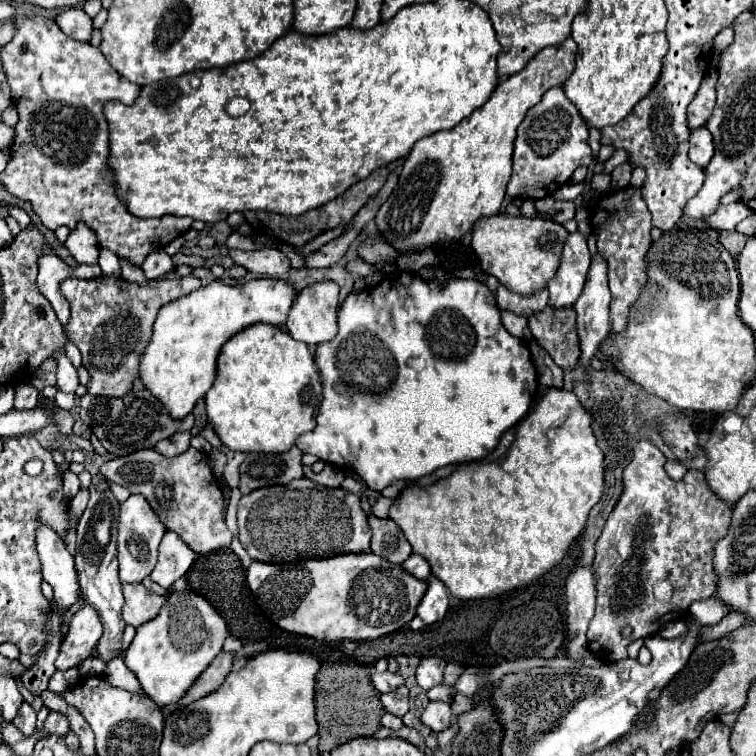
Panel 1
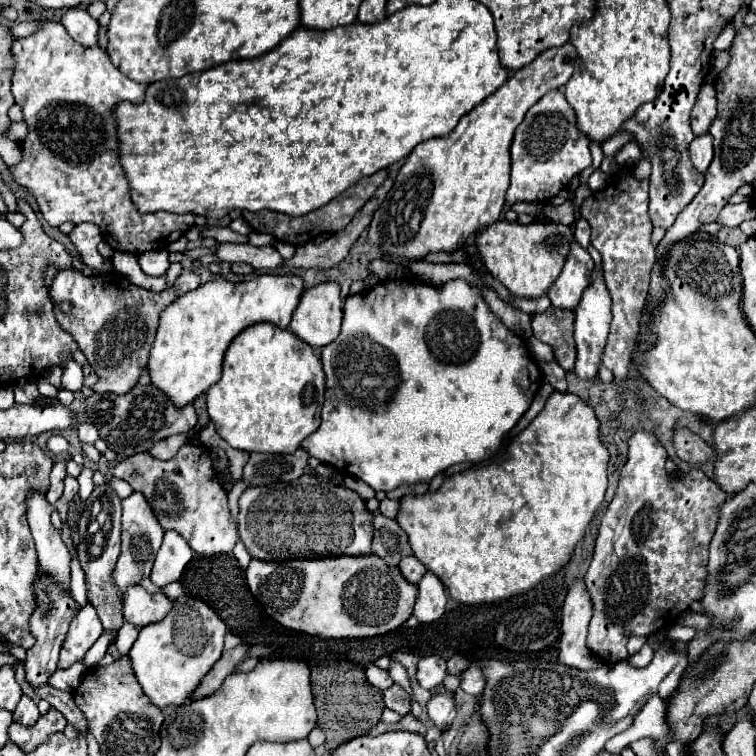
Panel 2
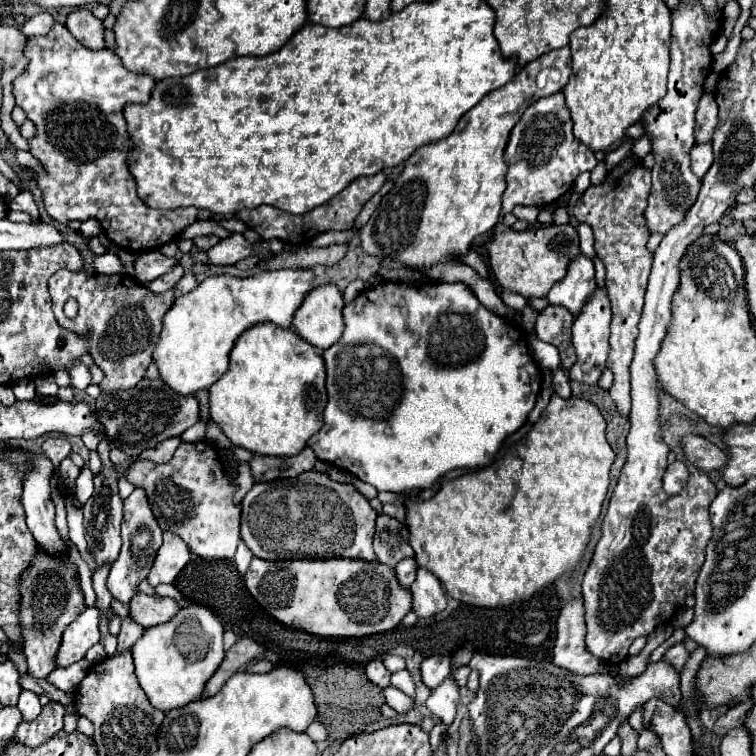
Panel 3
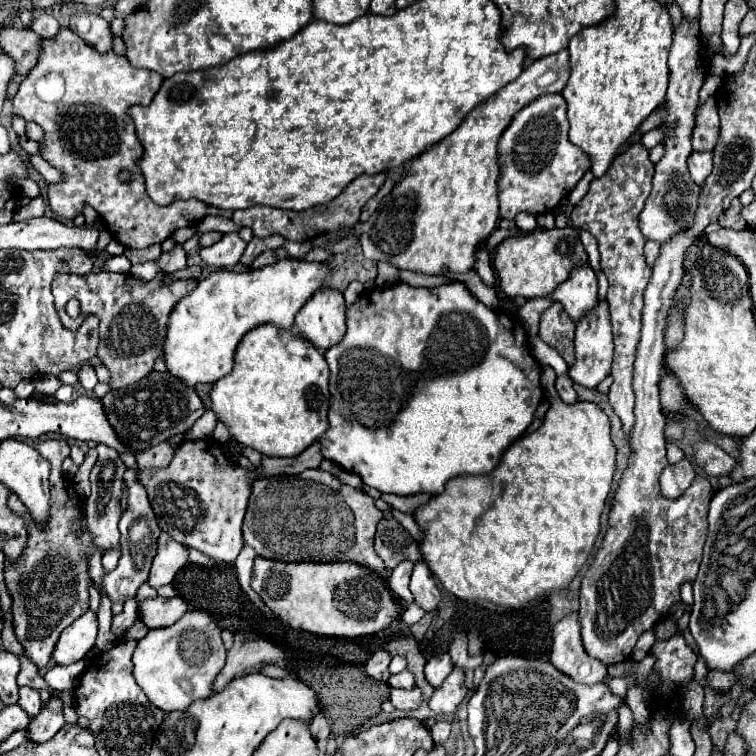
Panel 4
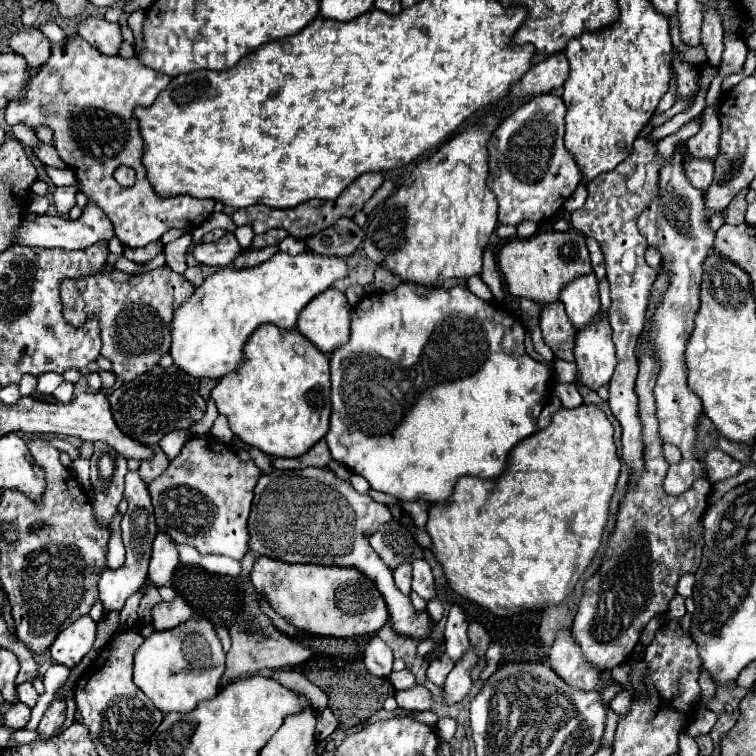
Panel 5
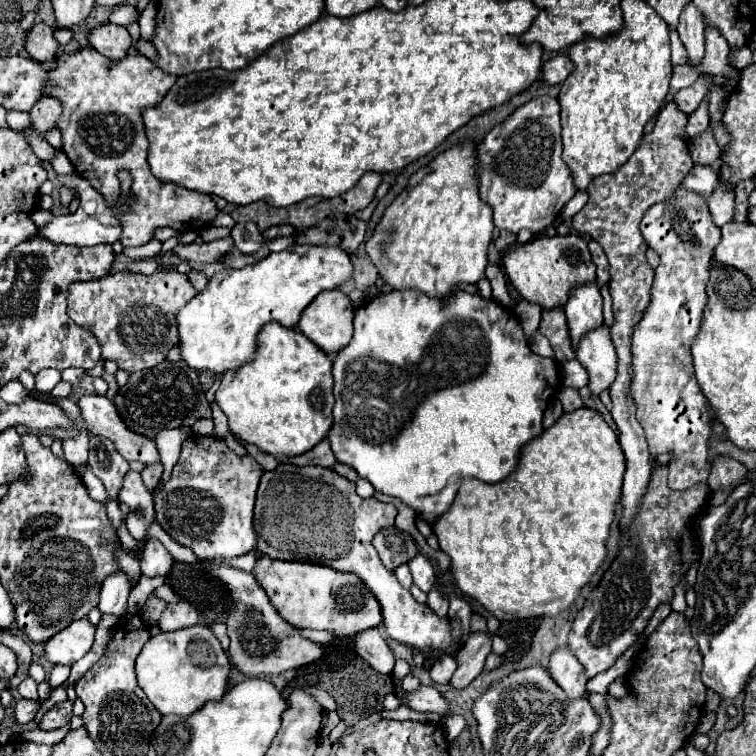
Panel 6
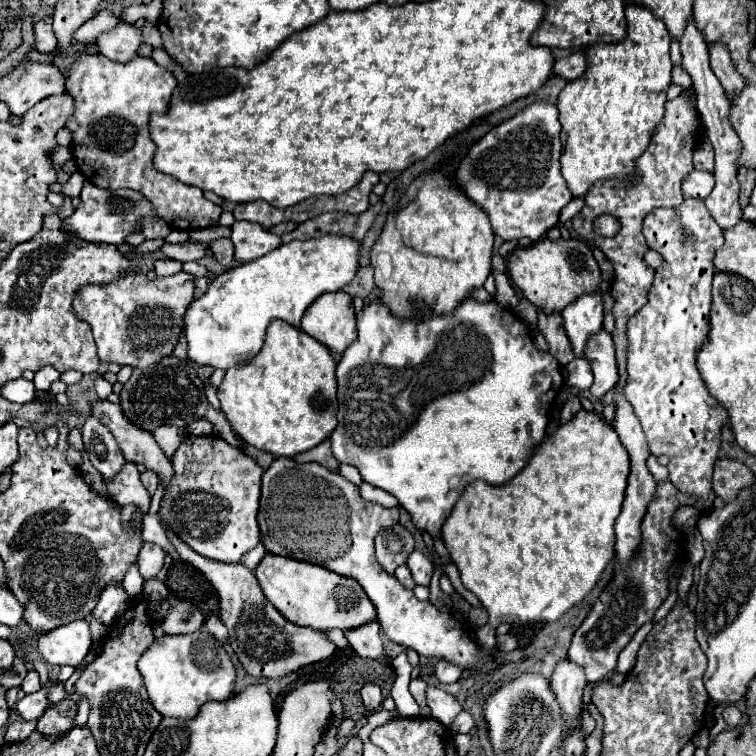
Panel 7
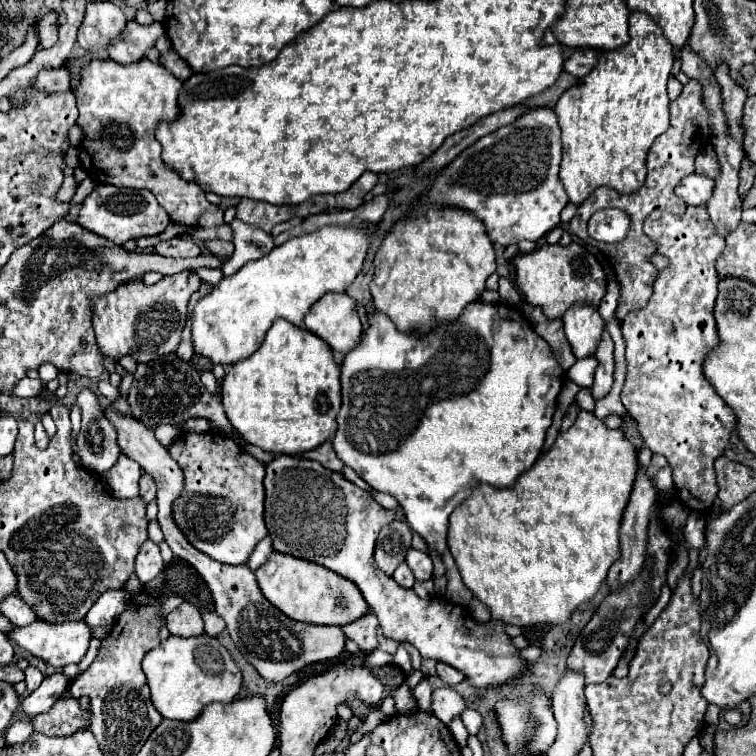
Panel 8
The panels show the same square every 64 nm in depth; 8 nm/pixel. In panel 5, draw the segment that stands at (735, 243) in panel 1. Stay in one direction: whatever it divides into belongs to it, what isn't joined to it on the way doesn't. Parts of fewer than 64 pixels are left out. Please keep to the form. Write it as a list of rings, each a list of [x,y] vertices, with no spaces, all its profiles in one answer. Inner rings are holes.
[[[742,190],[738,196],[734,196],[734,200],[728,204],[728,208],[724,210],[726,216],[724,216],[724,222],[726,224],[744,224],[744,212],[746,212],[746,196],[748,190]]]

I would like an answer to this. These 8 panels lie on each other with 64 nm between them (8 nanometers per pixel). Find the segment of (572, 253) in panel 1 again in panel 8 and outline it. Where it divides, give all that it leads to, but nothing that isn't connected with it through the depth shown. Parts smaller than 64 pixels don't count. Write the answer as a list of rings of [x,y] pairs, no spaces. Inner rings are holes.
[[[574,304],[574,308],[566,310],[562,322],[574,356],[592,356],[604,330],[604,320],[600,318],[598,308],[594,308],[594,304]]]

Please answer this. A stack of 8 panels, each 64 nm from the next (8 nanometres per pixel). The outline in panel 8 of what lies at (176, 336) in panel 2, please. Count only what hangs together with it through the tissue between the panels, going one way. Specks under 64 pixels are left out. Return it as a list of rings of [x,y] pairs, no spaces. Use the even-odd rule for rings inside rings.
[[[324,226],[318,232],[300,236],[300,238],[290,238],[282,246],[276,246],[270,254],[262,256],[260,260],[252,260],[244,264],[238,272],[232,276],[224,276],[220,284],[216,284],[208,296],[198,300],[192,308],[192,346],[194,354],[208,358],[212,364],[222,364],[230,366],[236,364],[248,356],[252,356],[270,324],[276,318],[284,318],[292,322],[294,326],[302,326],[302,320],[310,306],[320,300],[328,292],[346,292],[346,288],[354,282],[358,276],[366,250],[370,244],[370,230],[368,228],[344,228],[344,226]]]

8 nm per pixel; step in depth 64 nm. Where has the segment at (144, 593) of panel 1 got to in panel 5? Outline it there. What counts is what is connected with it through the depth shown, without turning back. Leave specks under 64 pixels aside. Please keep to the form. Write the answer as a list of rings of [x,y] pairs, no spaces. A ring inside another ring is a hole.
[[[176,596],[170,602],[160,602],[152,608],[152,626],[154,630],[170,630],[180,622],[186,622],[192,616],[192,608]]]

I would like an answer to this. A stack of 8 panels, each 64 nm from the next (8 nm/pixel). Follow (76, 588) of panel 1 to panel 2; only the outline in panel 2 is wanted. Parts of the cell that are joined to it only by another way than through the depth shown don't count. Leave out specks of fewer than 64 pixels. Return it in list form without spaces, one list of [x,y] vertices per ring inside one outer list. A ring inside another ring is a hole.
[[[34,492],[28,498],[28,524],[36,542],[40,572],[50,576],[62,592],[70,592],[70,552],[60,538],[60,532],[52,526],[50,514],[54,506],[44,494]]]

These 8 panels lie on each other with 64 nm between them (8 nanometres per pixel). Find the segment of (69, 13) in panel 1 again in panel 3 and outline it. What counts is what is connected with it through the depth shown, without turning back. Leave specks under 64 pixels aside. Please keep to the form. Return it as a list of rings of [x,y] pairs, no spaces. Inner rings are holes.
[[[78,8],[70,12],[66,18],[66,28],[86,48],[104,48],[104,24],[102,20],[94,18],[90,10]]]

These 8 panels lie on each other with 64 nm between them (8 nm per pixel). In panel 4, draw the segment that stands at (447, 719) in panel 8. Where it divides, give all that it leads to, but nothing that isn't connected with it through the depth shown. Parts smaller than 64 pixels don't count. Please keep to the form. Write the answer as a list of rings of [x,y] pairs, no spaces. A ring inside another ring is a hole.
[[[392,688],[390,690],[390,702],[394,704],[396,710],[414,710],[422,704],[422,694],[418,688],[412,688],[412,690]]]

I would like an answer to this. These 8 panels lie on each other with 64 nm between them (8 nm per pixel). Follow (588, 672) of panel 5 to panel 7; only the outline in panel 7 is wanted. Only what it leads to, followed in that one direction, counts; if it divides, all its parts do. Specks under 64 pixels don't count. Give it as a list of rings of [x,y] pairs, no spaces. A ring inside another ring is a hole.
[[[570,658],[558,660],[550,678],[550,686],[558,696],[558,702],[564,710],[564,718],[568,720],[568,724],[572,724],[572,720],[582,710],[582,690],[586,686],[586,676],[582,668]]]

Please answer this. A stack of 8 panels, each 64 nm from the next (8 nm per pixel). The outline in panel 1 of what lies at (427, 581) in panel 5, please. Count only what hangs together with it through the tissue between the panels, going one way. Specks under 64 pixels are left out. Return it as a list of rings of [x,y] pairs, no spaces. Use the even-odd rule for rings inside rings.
[[[430,576],[428,578],[428,592],[424,594],[416,614],[422,618],[424,624],[434,624],[446,616],[446,610],[448,610],[446,586],[438,578]]]

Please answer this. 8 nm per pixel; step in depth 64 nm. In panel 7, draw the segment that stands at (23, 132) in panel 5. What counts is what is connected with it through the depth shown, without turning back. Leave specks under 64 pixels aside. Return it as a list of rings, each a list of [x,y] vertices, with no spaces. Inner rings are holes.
[[[54,148],[54,150],[50,152],[50,160],[52,160],[52,164],[56,164],[56,166],[60,166],[60,164],[72,160],[70,148]]]

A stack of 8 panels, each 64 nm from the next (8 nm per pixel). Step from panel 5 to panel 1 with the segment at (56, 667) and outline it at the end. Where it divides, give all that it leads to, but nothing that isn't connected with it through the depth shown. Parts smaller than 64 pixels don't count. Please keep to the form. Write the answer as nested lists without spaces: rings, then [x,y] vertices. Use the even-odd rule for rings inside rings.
[[[70,668],[70,670],[56,670],[54,676],[50,678],[50,684],[48,684],[48,690],[52,692],[64,692],[64,690],[70,690],[74,688],[74,684],[78,682],[78,668]]]

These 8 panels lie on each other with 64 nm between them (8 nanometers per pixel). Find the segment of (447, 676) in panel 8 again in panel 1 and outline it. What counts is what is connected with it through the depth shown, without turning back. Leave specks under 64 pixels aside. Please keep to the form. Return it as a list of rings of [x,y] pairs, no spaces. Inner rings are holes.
[[[422,658],[420,666],[416,668],[416,682],[420,688],[430,690],[432,686],[442,682],[446,662],[442,658]]]

